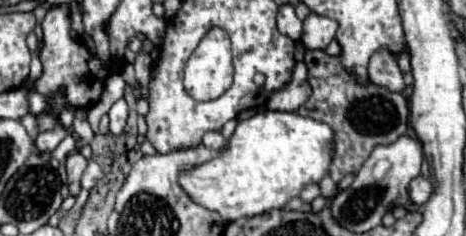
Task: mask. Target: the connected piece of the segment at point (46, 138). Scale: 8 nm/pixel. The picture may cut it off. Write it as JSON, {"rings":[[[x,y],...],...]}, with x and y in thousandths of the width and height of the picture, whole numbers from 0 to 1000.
{"rings":[[[127,521],[127,530],[118,530],[109,555],[88,555],[88,564],[79,572],[79,589],[75,589],[75,614],[84,623],[84,640],[109,648],[109,640],[118,640],[118,623],[144,581],[144,564],[148,564],[148,547],[139,547],[139,538]]]}

